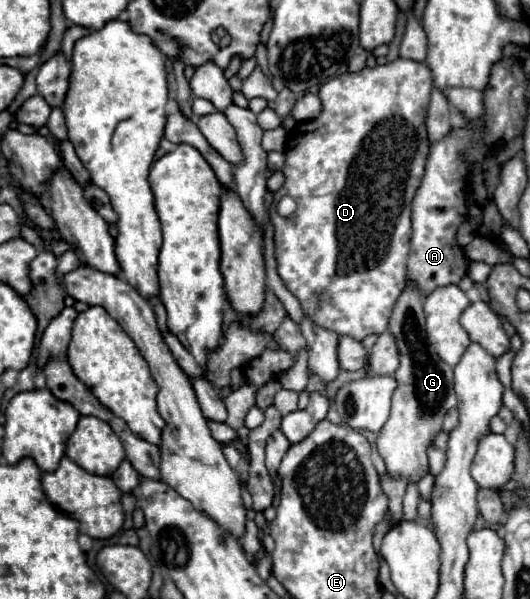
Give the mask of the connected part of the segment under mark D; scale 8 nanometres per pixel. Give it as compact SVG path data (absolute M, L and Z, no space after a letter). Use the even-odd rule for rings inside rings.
M397 58L391 64L375 66L375 68L363 68L357 74L341 74L329 82L325 82L319 88L319 98L323 102L323 112L309 120L297 124L297 128L291 132L287 150L285 150L285 184L275 192L275 200L269 208L271 222L275 226L275 258L277 258L277 270L289 292L301 302L303 312L315 320L319 326L325 326L327 330L333 330L341 336L353 336L355 340L363 340L369 334L381 334L387 330L389 316L393 312L395 300L405 288L407 280L407 246L411 238L411 198L415 196L415 190L419 188L419 182L425 174L425 162L429 156L429 140L427 140L427 106L429 96L433 88L433 74L427 68L425 62L409 60L409 58ZM281 196L291 196L297 202L297 210L291 216L279 216L275 206Z

